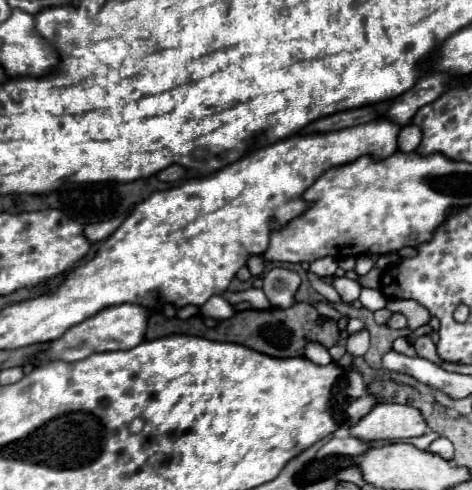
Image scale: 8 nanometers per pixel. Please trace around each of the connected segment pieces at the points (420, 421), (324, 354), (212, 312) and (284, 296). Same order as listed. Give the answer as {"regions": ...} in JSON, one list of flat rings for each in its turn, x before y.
{"regions":[[[386,403,374,405,374,409,348,431,360,441,398,441,424,435,428,425,418,409,410,405]],[[308,343,306,345,306,357,316,365,330,365,332,363,332,357,330,357,328,349,322,347,320,343]],[[214,295,200,307,200,313,204,317,212,317,216,321,222,321,222,319,228,319,228,317,234,315,234,307,224,297]],[[274,267,264,275,264,293,274,307,286,309,294,303,294,293,300,287,300,277,296,271]]]}

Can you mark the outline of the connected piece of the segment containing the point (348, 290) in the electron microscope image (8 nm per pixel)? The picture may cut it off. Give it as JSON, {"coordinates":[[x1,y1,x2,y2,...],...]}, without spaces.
{"coordinates":[[334,277,332,287,338,291,338,295,340,295,340,299,342,299,344,303,350,303,350,301,358,299,360,289,362,289,362,287,358,285,358,281,352,281,352,279,348,279,348,277]]}

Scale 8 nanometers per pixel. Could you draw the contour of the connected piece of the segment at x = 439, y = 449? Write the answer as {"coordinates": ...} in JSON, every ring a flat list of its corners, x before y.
{"coordinates":[[440,437,440,439,436,439,432,443,432,453,438,453,444,459,452,459,454,457,454,447,452,447,452,443,448,439]]}

